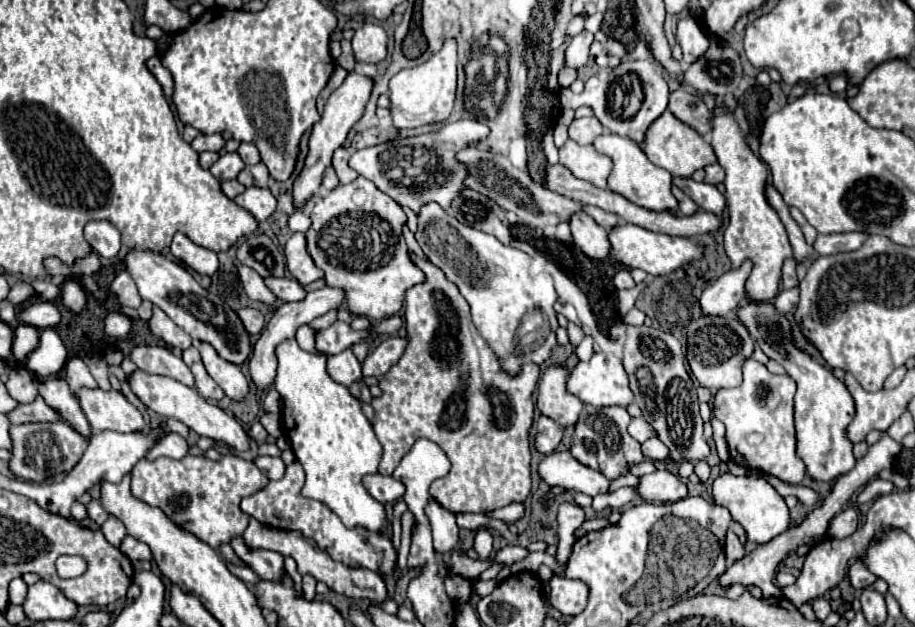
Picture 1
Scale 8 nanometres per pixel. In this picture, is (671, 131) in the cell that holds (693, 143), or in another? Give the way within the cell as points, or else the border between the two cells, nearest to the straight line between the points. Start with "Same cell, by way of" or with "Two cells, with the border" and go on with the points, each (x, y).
Same cell, by way of (680, 139)

